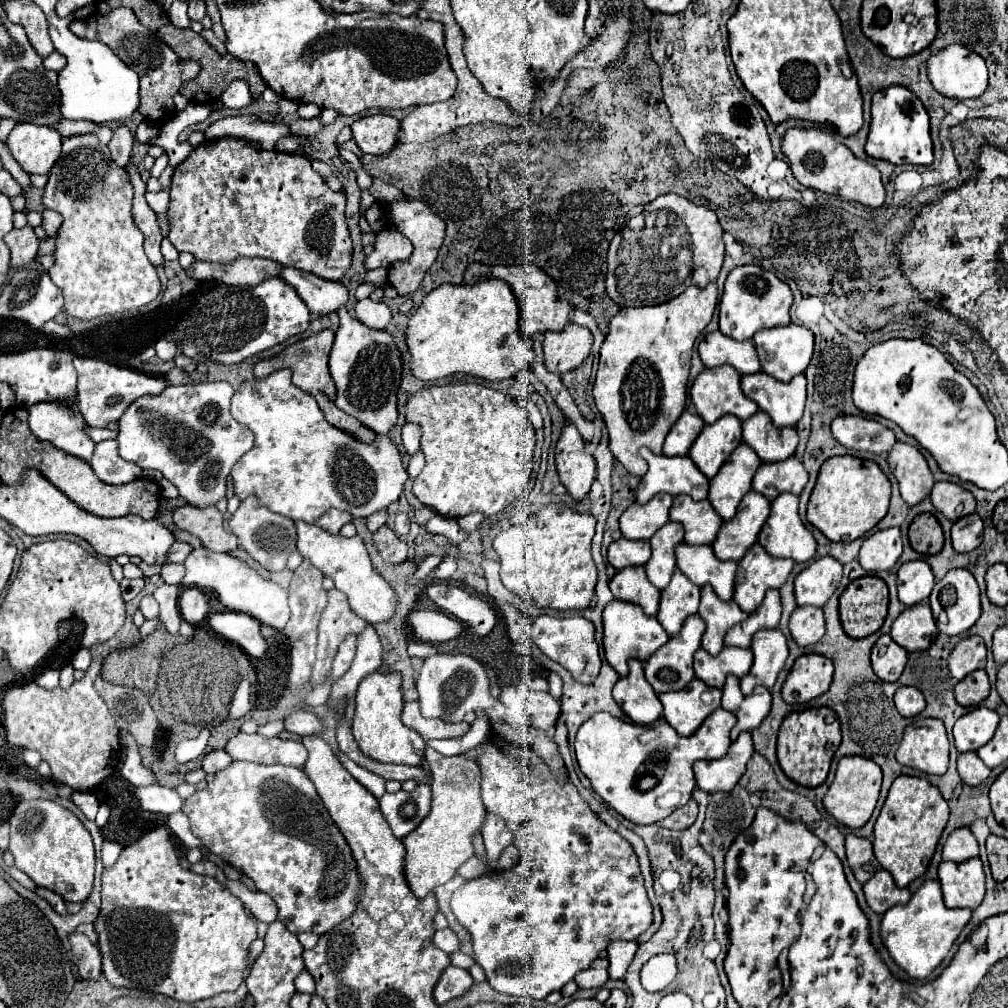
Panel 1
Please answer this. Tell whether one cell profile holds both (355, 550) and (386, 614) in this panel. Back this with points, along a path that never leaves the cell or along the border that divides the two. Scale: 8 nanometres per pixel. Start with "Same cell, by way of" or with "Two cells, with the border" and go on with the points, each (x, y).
Same cell, by way of (355, 585)

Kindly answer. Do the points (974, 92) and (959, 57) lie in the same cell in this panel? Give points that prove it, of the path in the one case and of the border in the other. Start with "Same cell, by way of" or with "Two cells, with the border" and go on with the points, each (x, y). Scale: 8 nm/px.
Same cell, by way of (966, 74)

